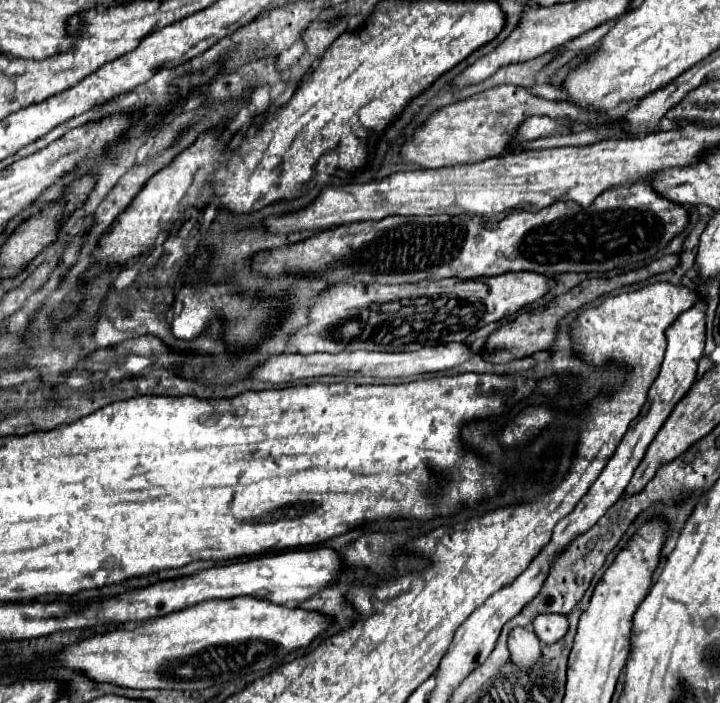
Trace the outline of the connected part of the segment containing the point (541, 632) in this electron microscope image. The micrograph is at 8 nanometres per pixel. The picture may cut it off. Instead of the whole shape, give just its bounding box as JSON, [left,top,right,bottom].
[533,615,569,643]

